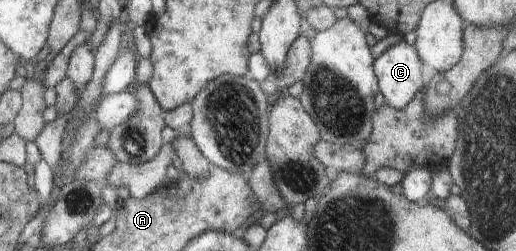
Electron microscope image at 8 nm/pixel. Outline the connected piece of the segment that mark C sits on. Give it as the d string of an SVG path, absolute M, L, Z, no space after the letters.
M402 40L374 59L379 92L392 109L399 111L426 84L427 71L414 45Z

